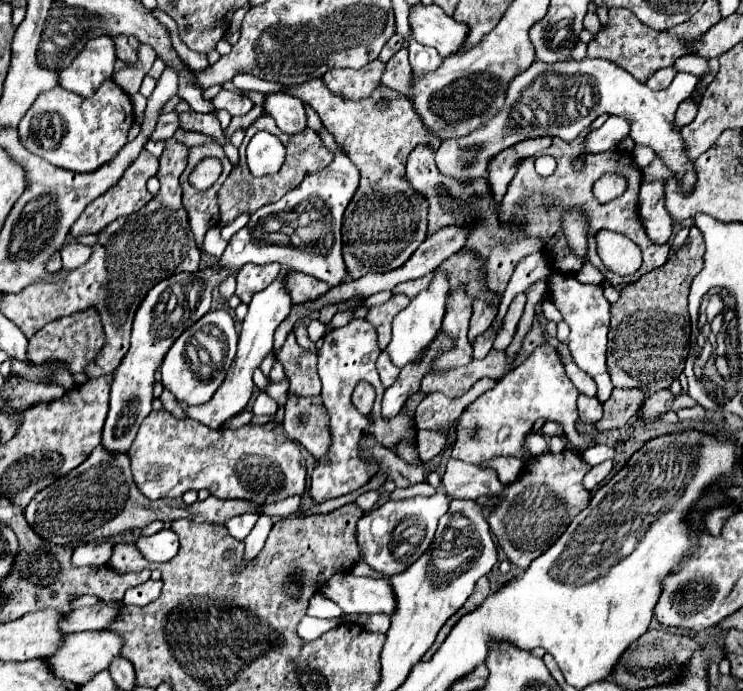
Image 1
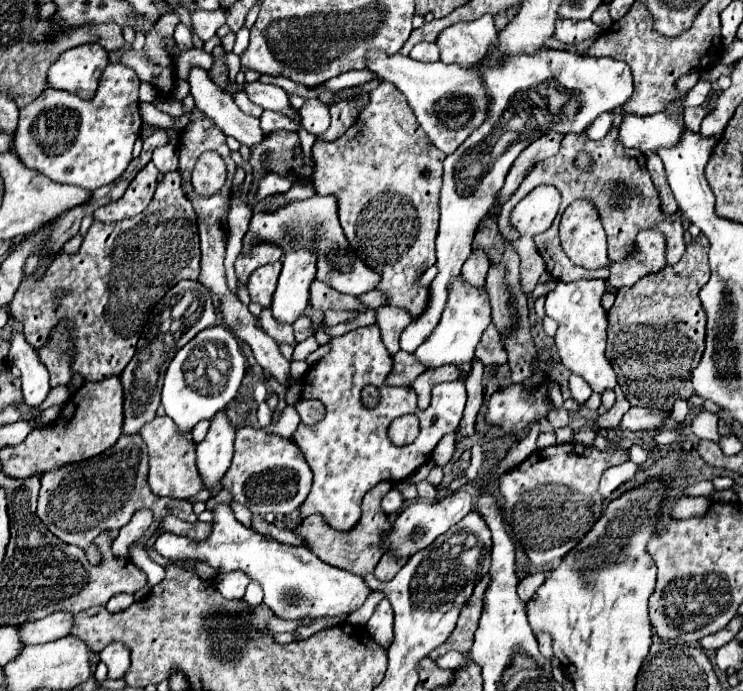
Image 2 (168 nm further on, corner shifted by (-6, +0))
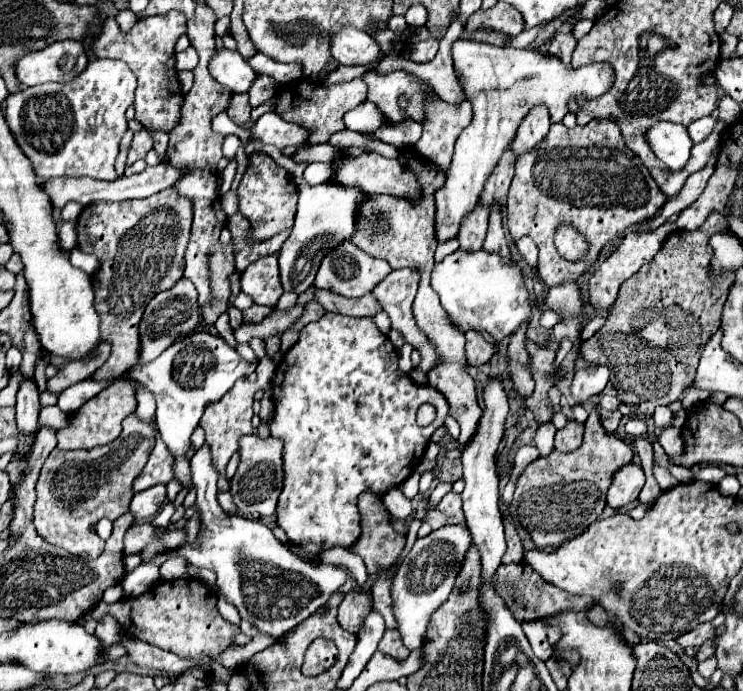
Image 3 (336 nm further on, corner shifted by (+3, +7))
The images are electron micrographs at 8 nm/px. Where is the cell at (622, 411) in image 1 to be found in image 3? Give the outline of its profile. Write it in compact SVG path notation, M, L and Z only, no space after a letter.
M569 421L563 429L557 431L555 449L563 451L563 453L571 453L571 451L579 449L581 441L583 441L583 425L579 425L577 421Z

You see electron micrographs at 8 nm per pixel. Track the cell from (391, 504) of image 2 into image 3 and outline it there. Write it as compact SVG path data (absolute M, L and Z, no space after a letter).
M397 487L397 489L391 489L391 491L385 495L383 503L385 503L385 509L391 513L393 519L407 521L407 519L411 517L411 513L413 513L411 501L401 493L399 487Z

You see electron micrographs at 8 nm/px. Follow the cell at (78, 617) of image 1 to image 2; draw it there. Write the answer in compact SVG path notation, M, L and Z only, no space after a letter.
M54 612L42 620L26 622L20 626L24 644L42 644L64 638L74 628L74 616L70 612Z

